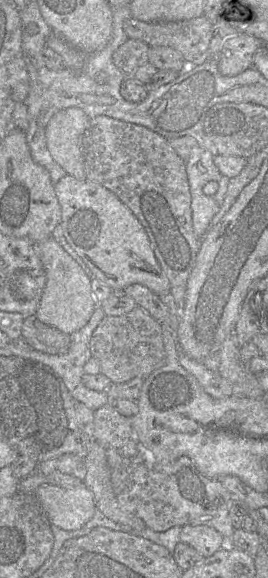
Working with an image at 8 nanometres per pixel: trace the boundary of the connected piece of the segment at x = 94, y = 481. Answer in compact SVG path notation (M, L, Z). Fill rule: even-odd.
M98 442L92 445L85 457L84 468L86 474L83 483L93 493L99 511L111 520L130 526L136 531L148 528L142 519L120 507L112 487L105 451Z

